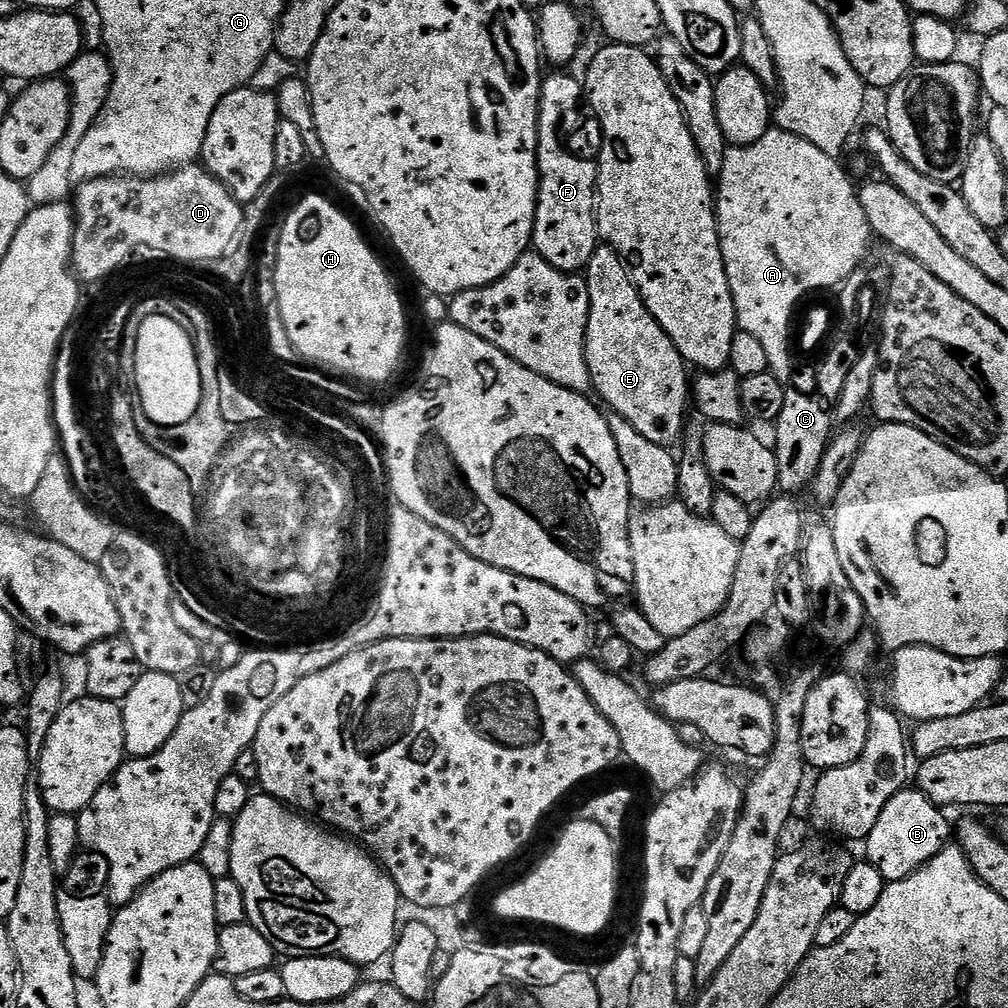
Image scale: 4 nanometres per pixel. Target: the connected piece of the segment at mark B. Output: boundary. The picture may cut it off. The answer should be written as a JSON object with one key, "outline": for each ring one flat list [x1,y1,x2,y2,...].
{"outline":[[918,790,911,791,898,792,886,802,866,841,867,863,873,864,886,882,904,880,914,874,943,850,947,841,944,839,950,836,950,824,948,828,947,818,940,813,943,811]]}

